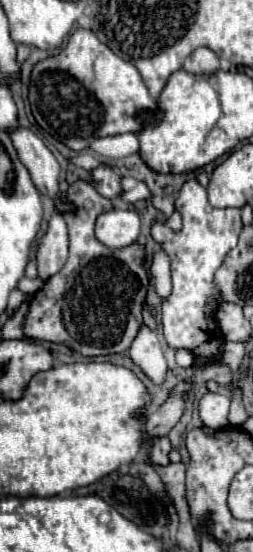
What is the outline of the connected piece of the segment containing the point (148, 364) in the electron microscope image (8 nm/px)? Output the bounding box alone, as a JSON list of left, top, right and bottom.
[130,325,168,385]

